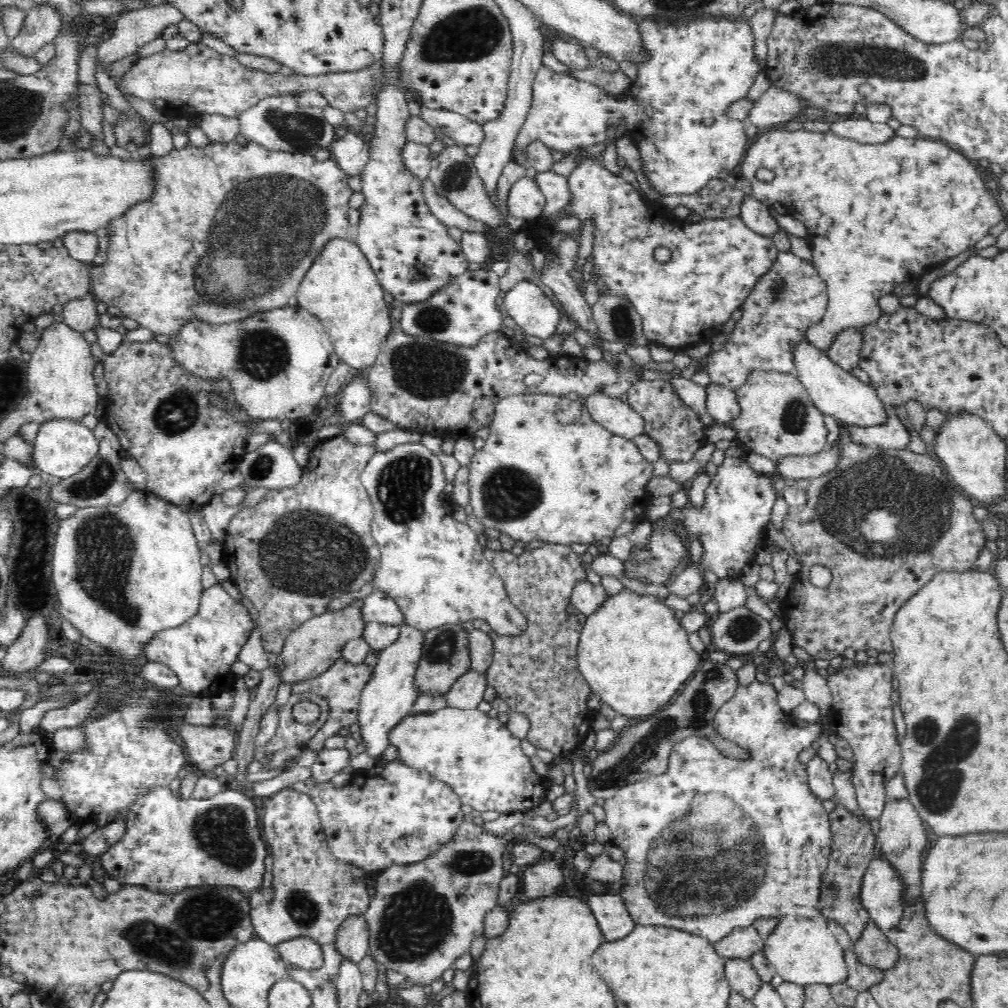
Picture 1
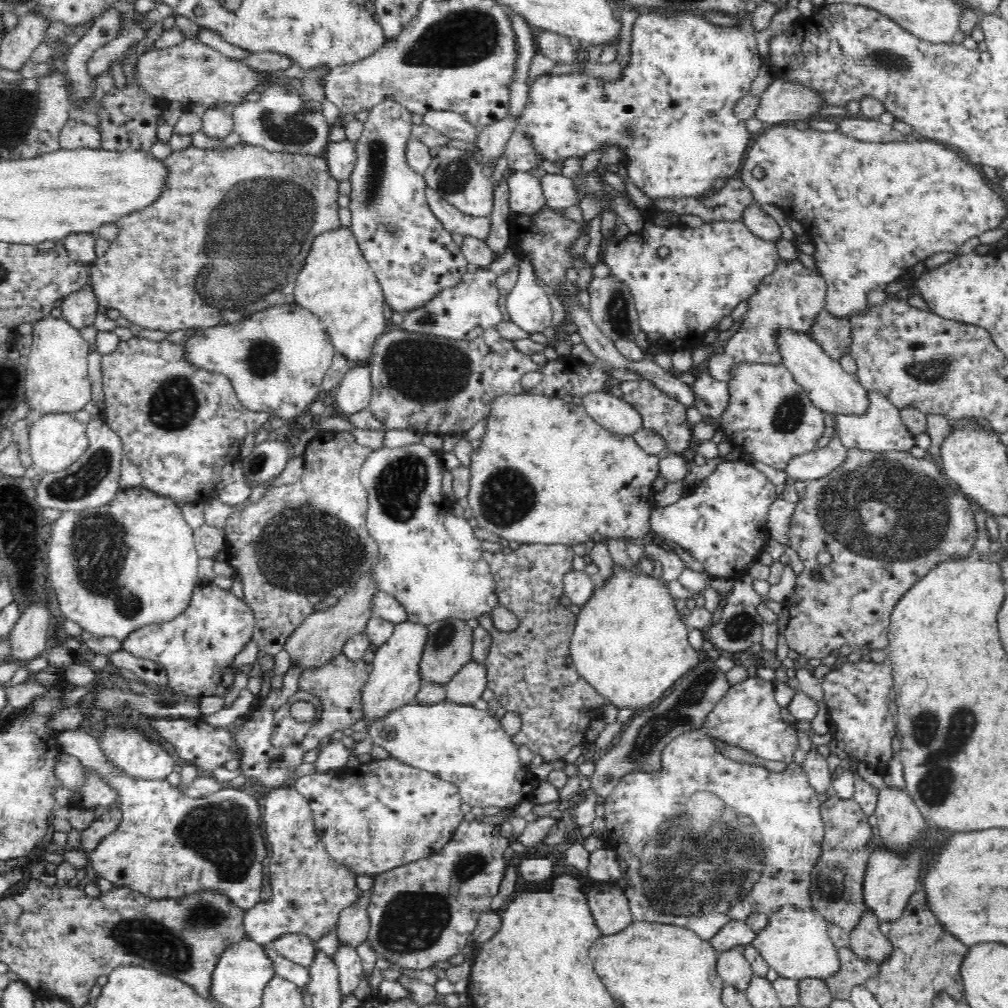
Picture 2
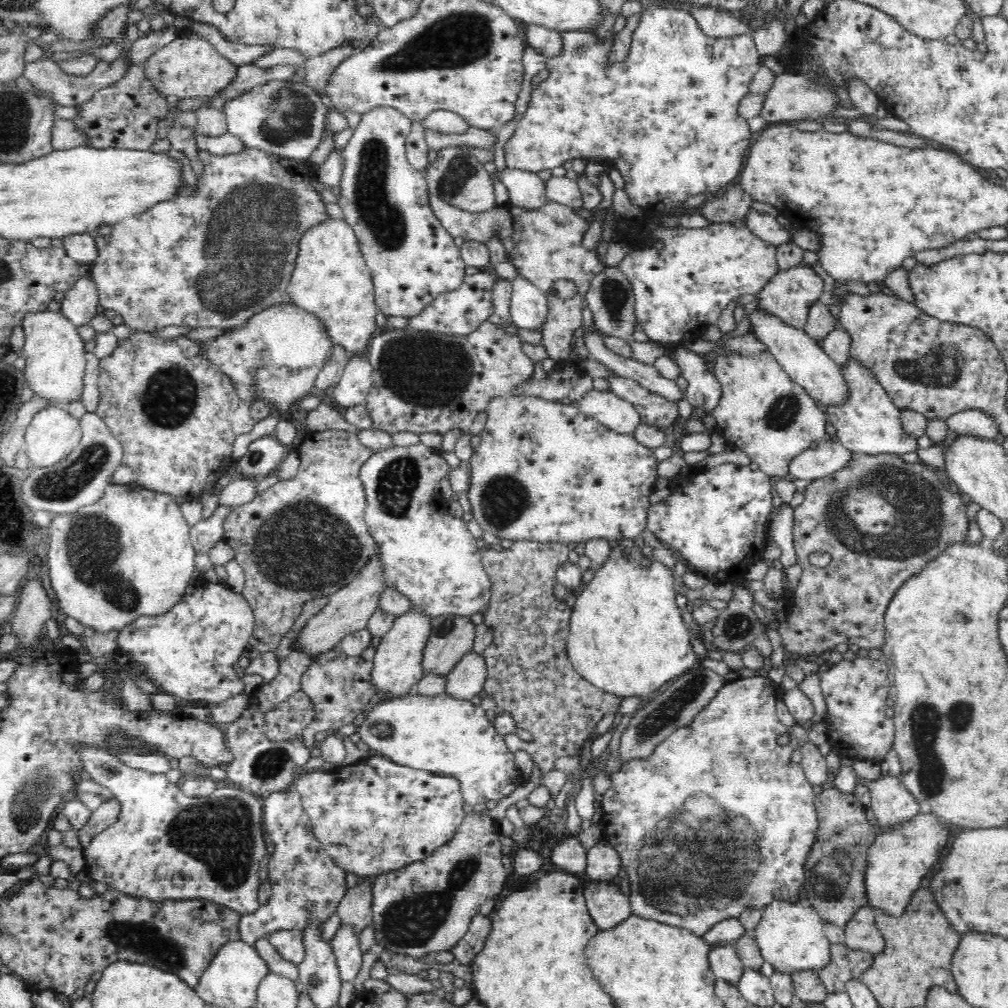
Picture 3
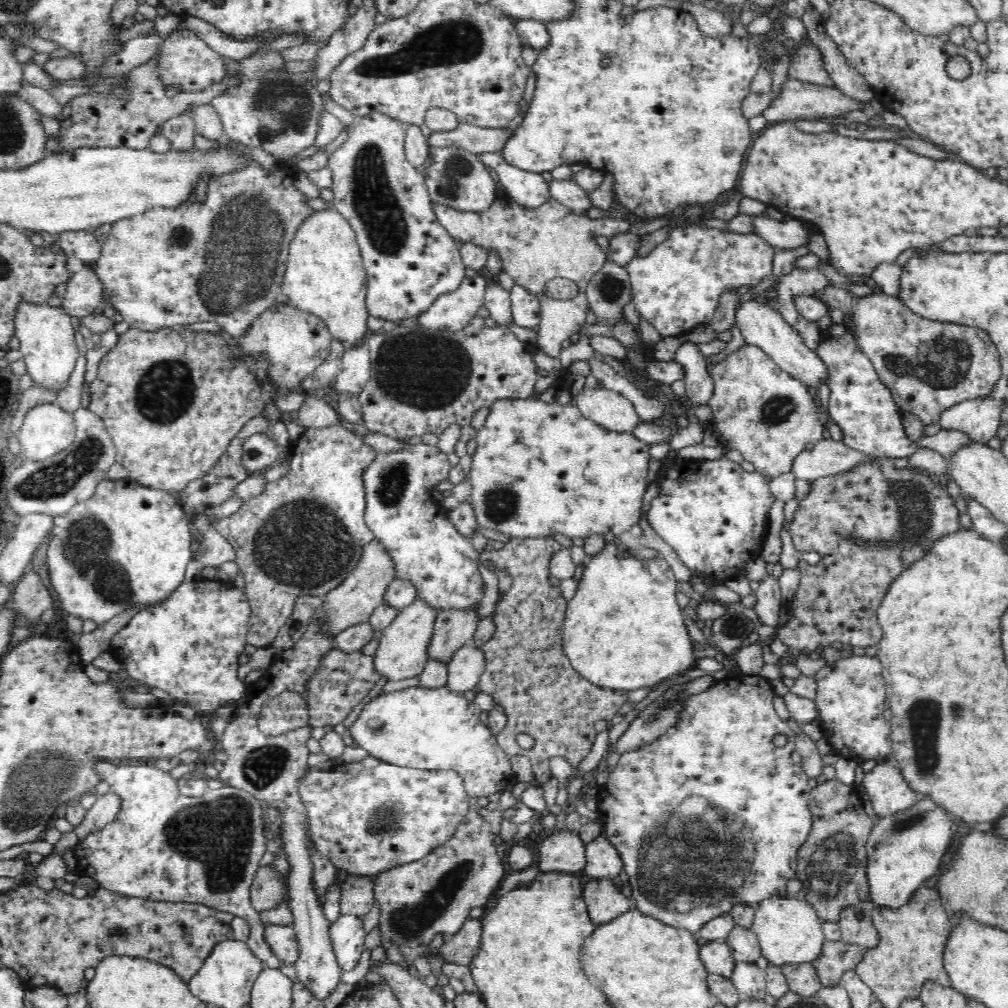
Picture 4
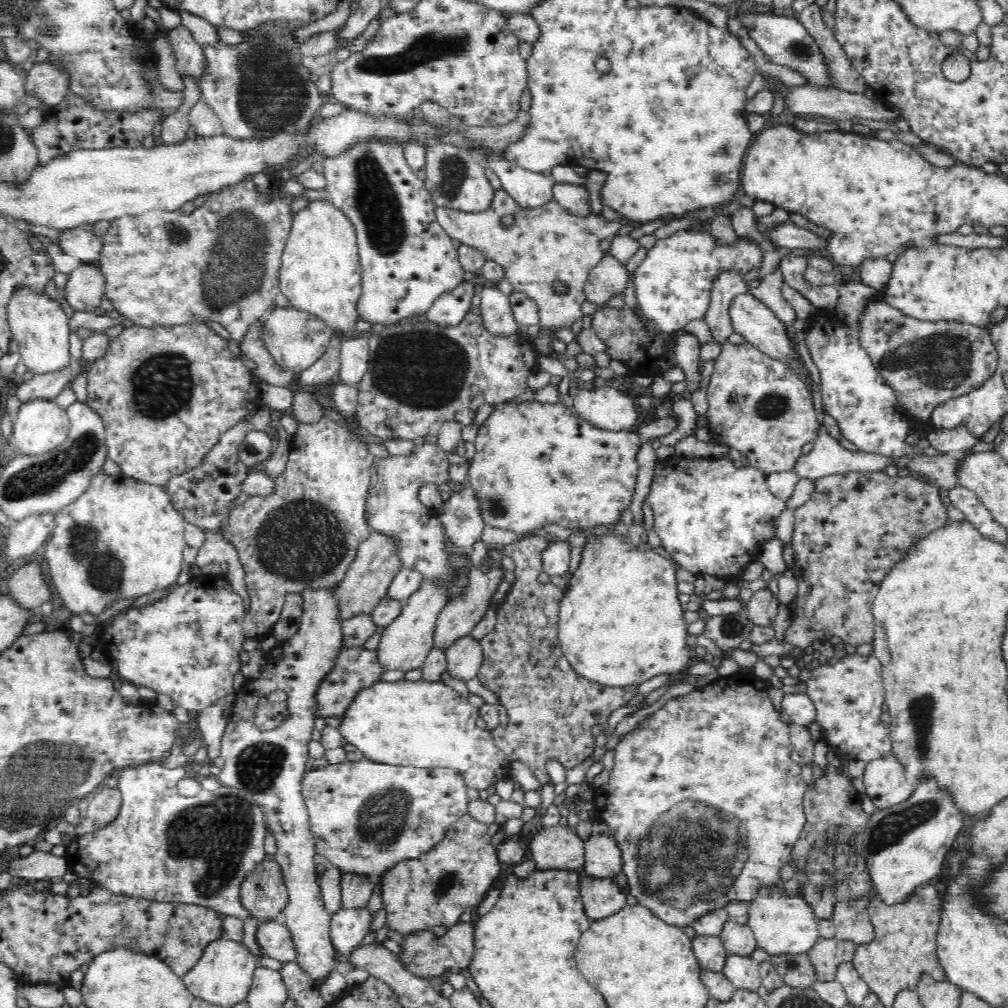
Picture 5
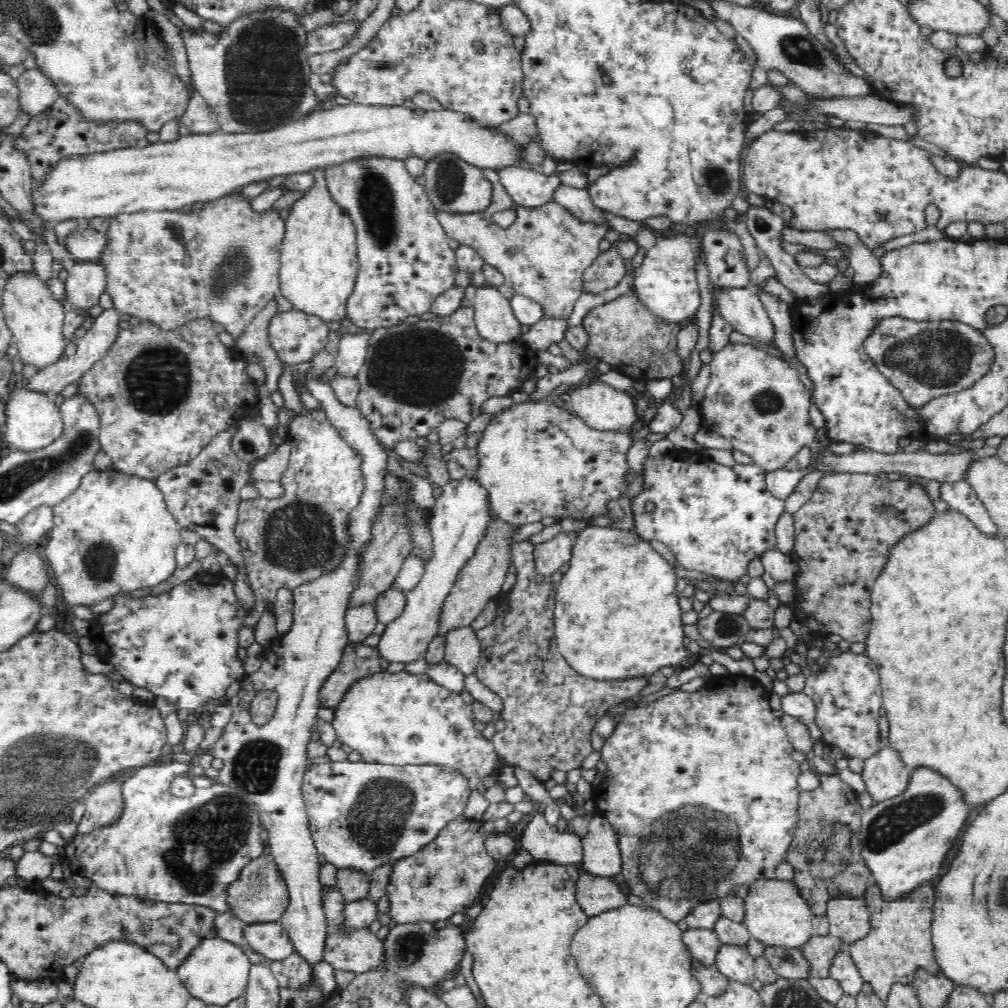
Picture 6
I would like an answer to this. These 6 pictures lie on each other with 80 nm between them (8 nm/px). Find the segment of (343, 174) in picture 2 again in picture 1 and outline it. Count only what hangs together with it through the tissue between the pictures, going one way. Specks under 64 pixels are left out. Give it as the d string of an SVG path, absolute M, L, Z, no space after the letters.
M349 130L342 138L330 143L331 159L338 170L346 176L356 176L361 171L367 159L366 138L363 134Z

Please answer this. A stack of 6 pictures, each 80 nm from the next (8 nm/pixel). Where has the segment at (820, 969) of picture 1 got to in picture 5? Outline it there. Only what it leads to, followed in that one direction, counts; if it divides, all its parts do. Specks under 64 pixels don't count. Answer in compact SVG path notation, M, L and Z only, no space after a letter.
M782 884L761 886L755 897L749 900L747 925L754 933L757 947L770 956L807 954L815 940L820 937L817 921L811 906L801 896L790 896Z

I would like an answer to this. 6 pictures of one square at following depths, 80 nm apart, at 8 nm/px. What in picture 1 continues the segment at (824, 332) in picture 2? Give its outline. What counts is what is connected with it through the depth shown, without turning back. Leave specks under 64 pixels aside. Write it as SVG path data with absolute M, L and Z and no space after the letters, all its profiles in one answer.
M856 327L840 329L831 340L826 350L827 355L836 364L852 372L858 362L858 351L861 345L861 335Z

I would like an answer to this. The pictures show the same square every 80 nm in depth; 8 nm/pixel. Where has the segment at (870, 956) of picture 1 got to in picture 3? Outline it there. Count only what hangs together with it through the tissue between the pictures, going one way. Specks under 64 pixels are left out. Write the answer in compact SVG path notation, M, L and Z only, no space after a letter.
M866 903L857 908L845 922L844 943L850 949L864 950L872 955L884 949L884 937L875 925L875 909Z

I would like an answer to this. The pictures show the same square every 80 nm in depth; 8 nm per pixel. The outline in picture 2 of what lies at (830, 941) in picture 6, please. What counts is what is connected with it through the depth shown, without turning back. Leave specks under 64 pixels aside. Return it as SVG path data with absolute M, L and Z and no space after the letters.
M838 947L838 963L840 968L830 974L828 978L824 978L828 991L832 998L849 999L852 986L856 984L866 984L866 980L870 976L878 974L879 964L870 958L860 958L851 949L846 947Z

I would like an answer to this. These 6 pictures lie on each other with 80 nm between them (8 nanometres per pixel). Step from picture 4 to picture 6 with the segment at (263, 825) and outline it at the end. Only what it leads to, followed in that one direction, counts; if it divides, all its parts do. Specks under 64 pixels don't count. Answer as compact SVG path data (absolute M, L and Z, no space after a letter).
M170 759L138 767L134 775L123 782L126 808L110 826L92 833L76 833L66 846L62 859L69 862L71 872L90 878L94 885L113 895L133 896L163 903L197 904L214 911L228 911L225 888L232 882L246 861L264 851L260 840L262 830L255 807L234 789L216 782L209 788L198 788L190 797L176 798L169 790L174 777L188 768Z

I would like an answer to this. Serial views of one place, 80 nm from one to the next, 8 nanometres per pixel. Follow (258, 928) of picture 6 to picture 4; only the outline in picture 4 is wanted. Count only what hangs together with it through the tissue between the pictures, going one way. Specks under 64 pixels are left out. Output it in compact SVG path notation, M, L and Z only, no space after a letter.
M265 925L263 939L278 961L284 964L297 962L298 945L291 925Z

